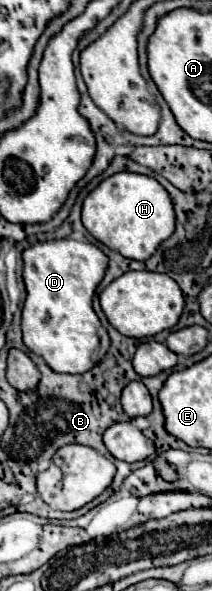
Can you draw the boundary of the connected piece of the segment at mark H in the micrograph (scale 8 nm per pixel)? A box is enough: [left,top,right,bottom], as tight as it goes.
[82,172,176,260]

